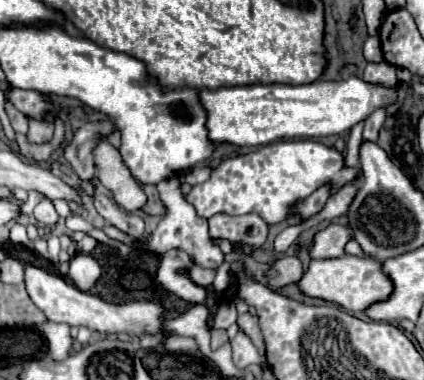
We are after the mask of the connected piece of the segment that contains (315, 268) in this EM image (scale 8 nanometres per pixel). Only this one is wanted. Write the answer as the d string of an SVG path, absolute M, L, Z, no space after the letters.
M343 255L337 259L325 259L325 261L313 259L309 265L309 271L305 271L305 275L301 277L299 287L303 293L337 303L349 313L361 313L375 303L387 301L393 293L393 281L383 271L381 261L375 261L369 257L353 257L353 255Z

